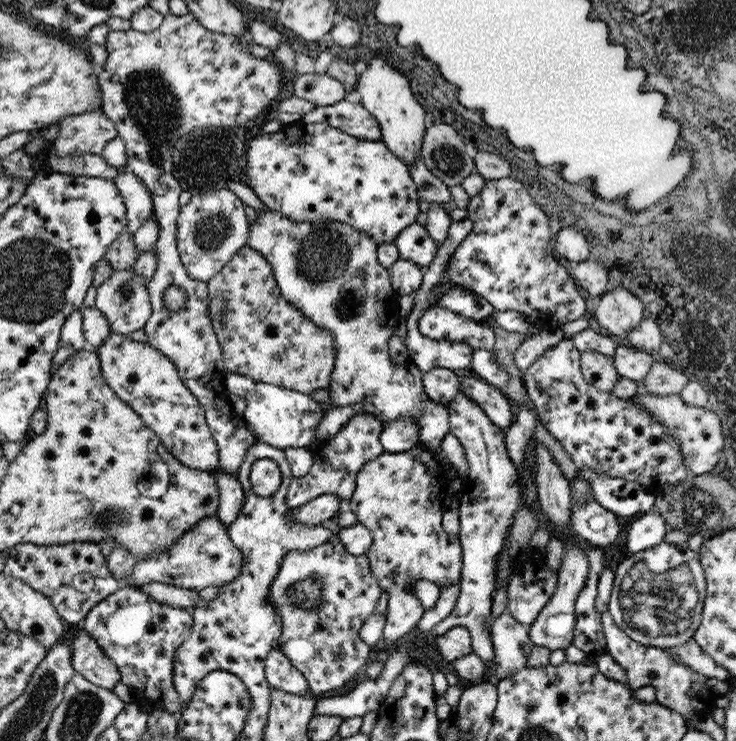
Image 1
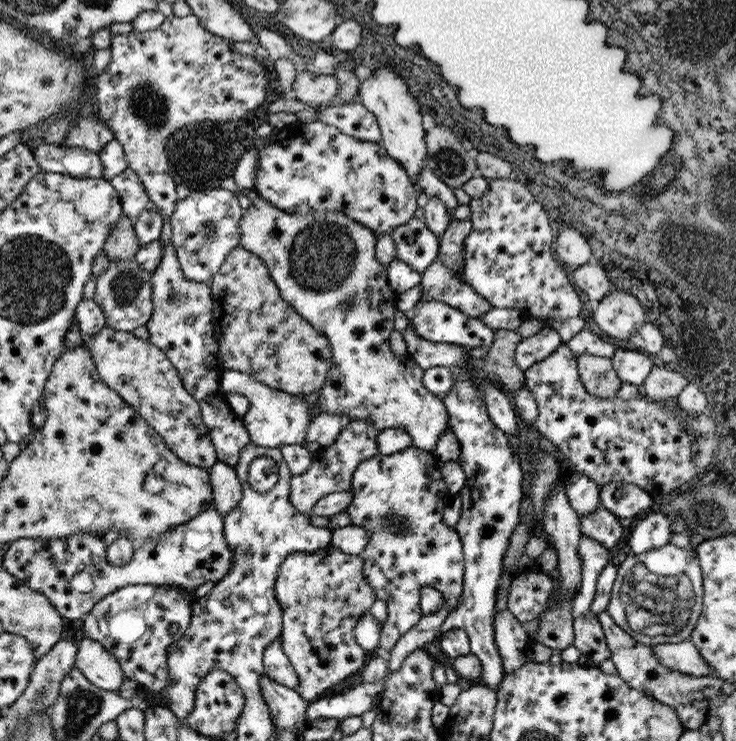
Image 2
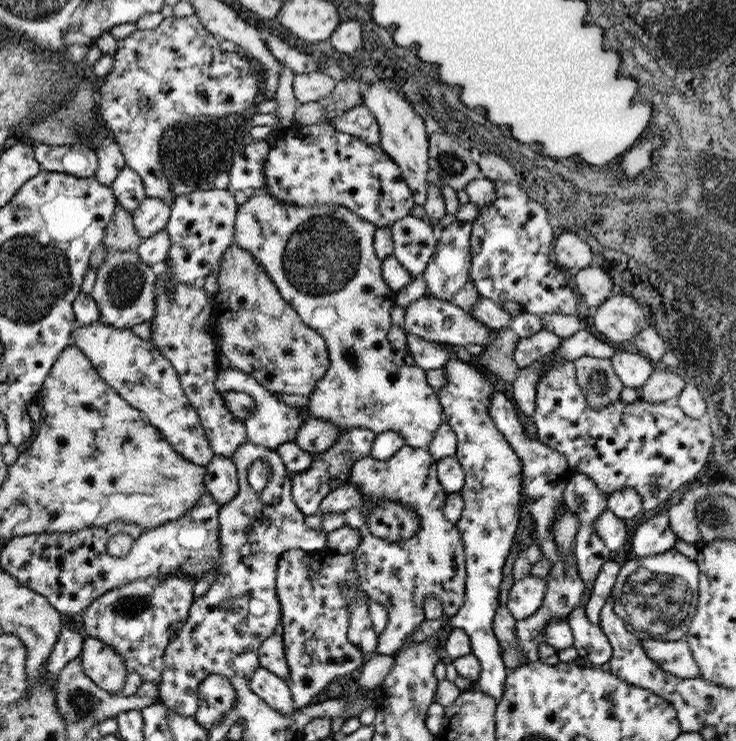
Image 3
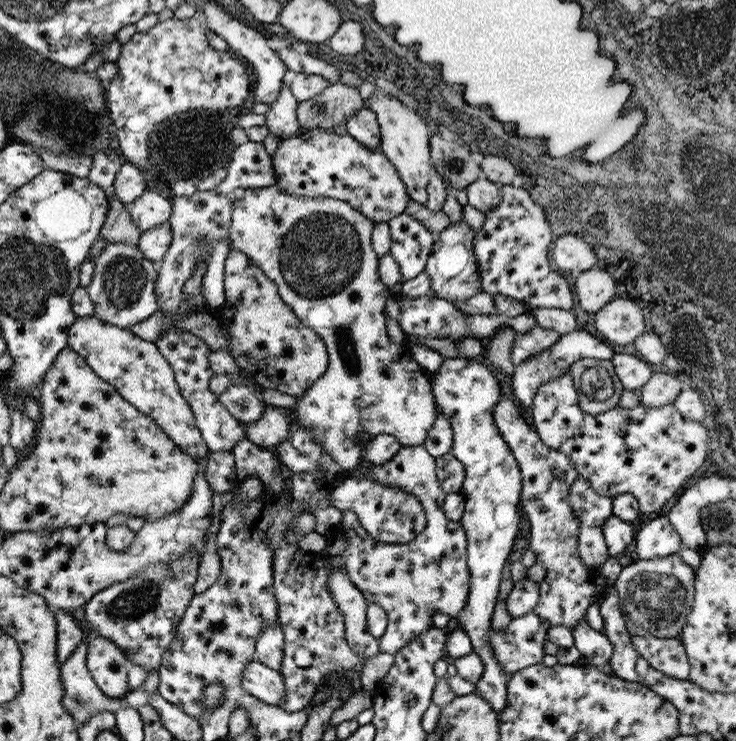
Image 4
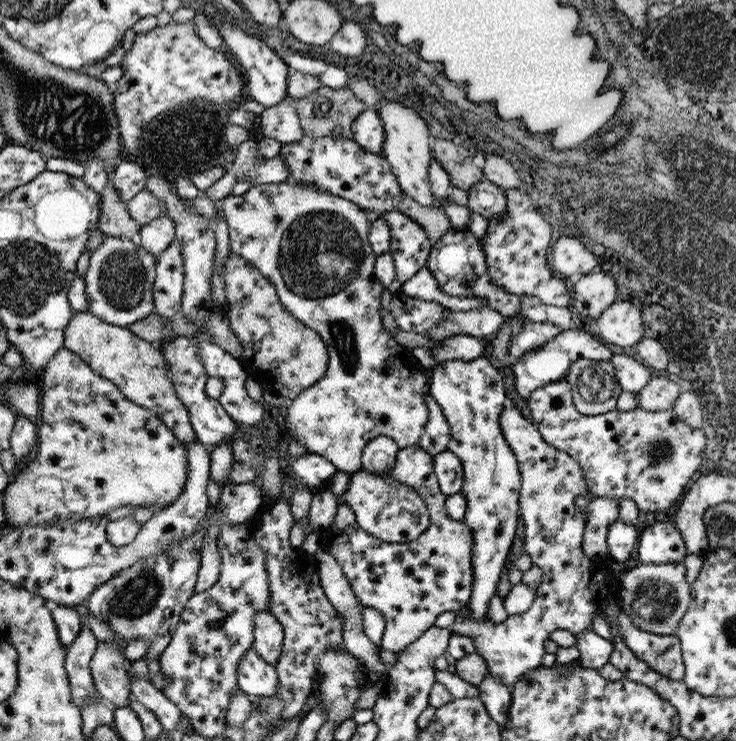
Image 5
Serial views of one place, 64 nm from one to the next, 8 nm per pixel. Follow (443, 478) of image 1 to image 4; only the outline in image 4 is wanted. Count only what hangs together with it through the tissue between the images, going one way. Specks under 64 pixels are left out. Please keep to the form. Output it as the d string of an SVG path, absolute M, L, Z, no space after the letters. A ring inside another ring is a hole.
M423 446L399 448L389 462L377 466L367 464L361 458L359 468L347 474L351 478L367 476L383 486L401 488L419 500L427 520L425 528L411 542L377 542L375 538L367 536L367 530L361 526L353 510L343 510L339 526L333 528L333 532L343 534L345 540L351 540L347 542L345 552L339 554L339 558L347 564L347 578L357 590L363 592L367 606L379 606L387 616L387 628L377 640L377 652L387 652L391 656L411 644L419 634L427 632L435 612L455 620L455 614L461 608L467 608L467 590L471 590L471 574L467 568L467 536L461 522L451 522L447 516L443 516L445 512L441 512L441 504L445 504L445 492L439 480L435 480L435 474L437 458L431 456Z

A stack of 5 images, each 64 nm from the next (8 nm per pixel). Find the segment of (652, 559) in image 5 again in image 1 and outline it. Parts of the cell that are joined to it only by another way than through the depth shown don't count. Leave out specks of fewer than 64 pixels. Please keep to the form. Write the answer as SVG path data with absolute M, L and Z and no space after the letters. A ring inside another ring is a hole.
M649 510L641 516L637 516L625 532L625 544L631 554L639 554L645 550L655 548L663 542L663 536L667 532L667 522L661 514Z

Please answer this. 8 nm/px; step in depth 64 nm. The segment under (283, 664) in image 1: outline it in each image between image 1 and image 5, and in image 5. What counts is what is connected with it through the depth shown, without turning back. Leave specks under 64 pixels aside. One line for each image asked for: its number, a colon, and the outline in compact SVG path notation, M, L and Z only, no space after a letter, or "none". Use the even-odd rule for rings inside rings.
2: M279 638L263 654L263 672L267 674L267 680L271 680L275 684L283 684L285 688L295 690L299 686L297 676L289 664L287 656L281 650Z
3: M273 632L263 644L259 646L259 668L275 674L279 680L289 680L289 670L285 664L285 650L283 650L283 634Z
4: M277 622L263 626L259 640L255 640L255 654L253 660L275 670L279 674L281 662L283 662L283 630Z
5: M271 612L255 614L255 644L251 644L253 652L257 652L269 666L275 666L281 656L281 644L283 628L271 616Z

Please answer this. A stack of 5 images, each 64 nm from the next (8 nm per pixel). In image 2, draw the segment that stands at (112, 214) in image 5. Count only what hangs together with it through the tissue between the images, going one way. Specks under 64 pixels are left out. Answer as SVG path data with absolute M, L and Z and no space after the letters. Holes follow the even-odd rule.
M123 214L119 224L113 228L103 252L109 262L129 262L135 260L135 254L141 250L139 238L135 236L135 226Z

